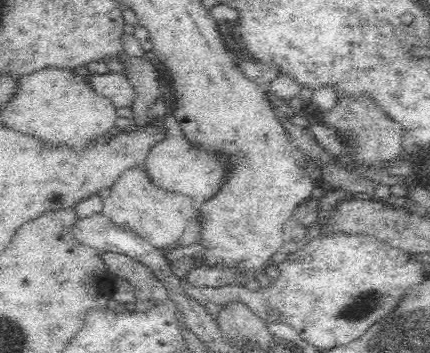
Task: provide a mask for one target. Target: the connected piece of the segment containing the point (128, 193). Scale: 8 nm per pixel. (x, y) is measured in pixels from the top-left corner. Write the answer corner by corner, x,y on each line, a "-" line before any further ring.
141,168
123,173
110,189
109,197
104,199
102,214
113,224
131,229
154,249
161,251
179,241
197,213
198,204
191,197
158,189

